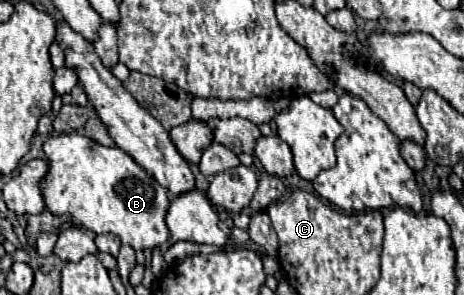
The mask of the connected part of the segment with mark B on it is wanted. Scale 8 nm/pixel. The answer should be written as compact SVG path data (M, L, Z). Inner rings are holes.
M72 132L50 136L44 142L48 172L40 180L46 210L66 216L72 224L82 224L94 234L114 234L134 250L156 248L170 238L164 222L170 194L134 158L118 146L102 146L96 140Z

